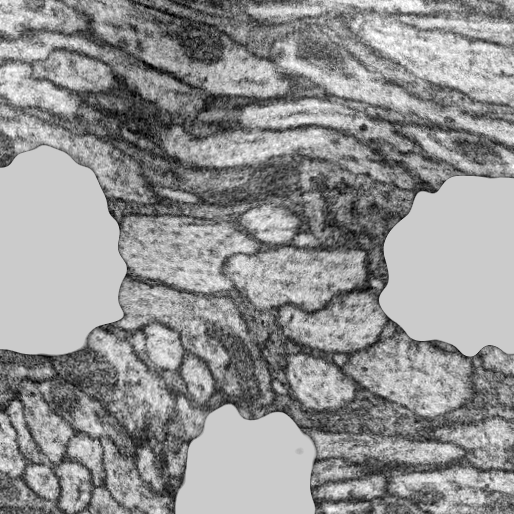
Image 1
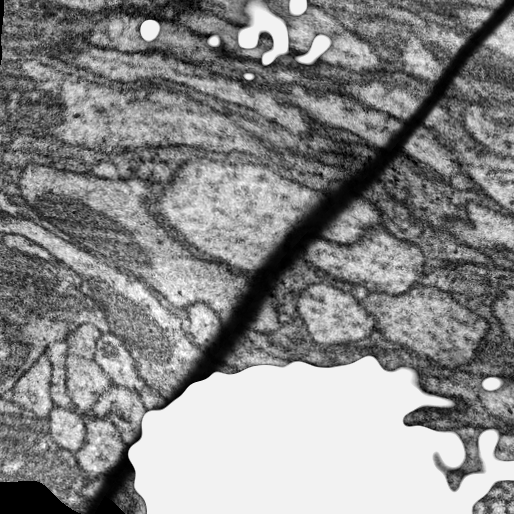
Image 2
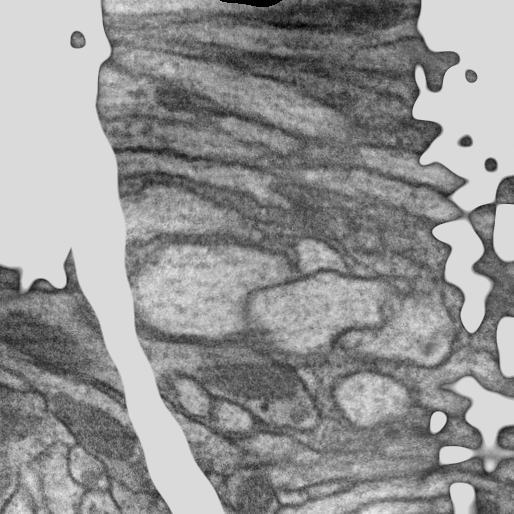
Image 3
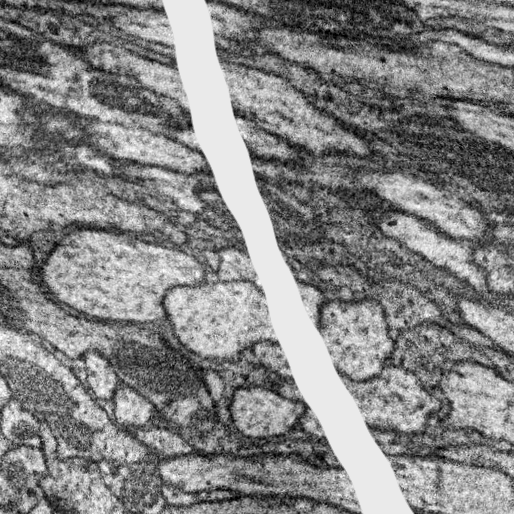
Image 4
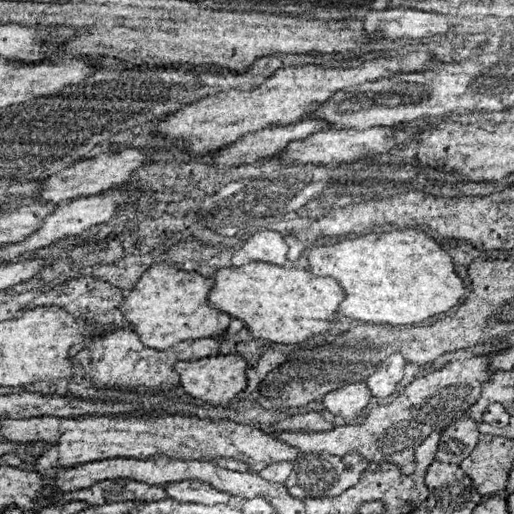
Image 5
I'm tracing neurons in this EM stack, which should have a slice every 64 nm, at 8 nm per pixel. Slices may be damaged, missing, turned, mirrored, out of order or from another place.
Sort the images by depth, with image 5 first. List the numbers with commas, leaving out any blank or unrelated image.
5, 4, 3, 2, 1

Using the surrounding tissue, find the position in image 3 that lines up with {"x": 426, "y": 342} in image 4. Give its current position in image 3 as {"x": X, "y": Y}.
{"x": 492, "y": 315}

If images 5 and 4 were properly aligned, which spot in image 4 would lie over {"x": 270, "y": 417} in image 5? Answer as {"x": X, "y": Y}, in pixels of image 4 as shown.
{"x": 193, "y": 437}

